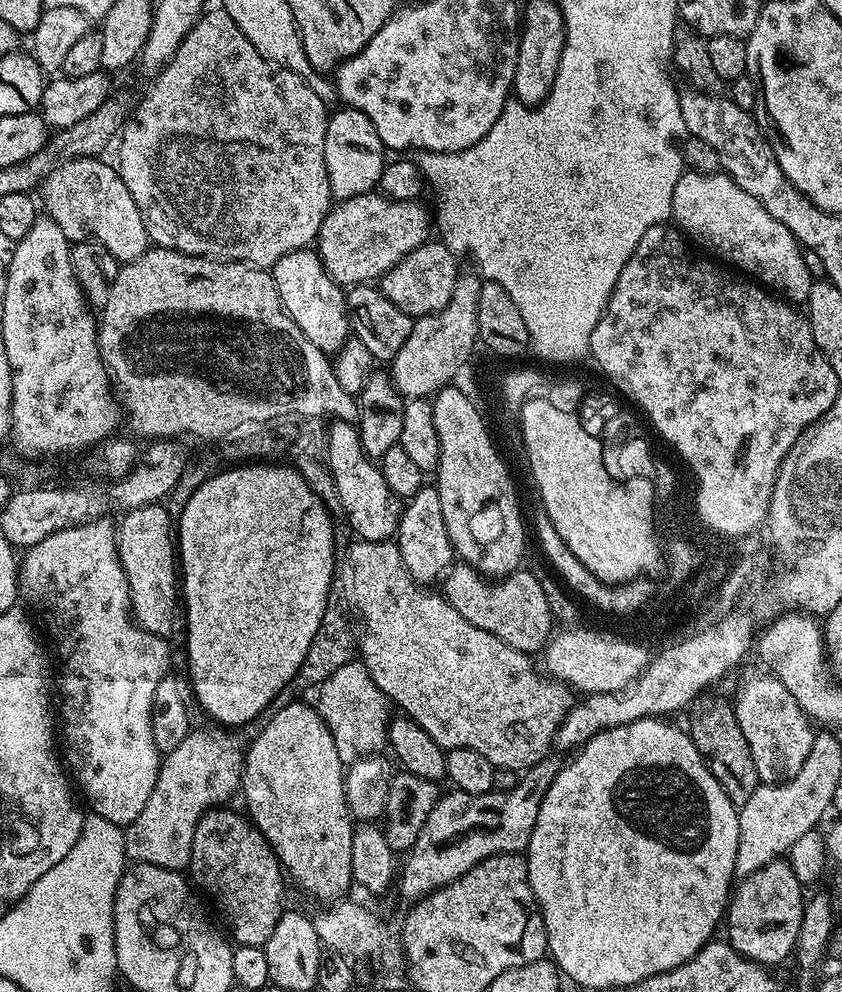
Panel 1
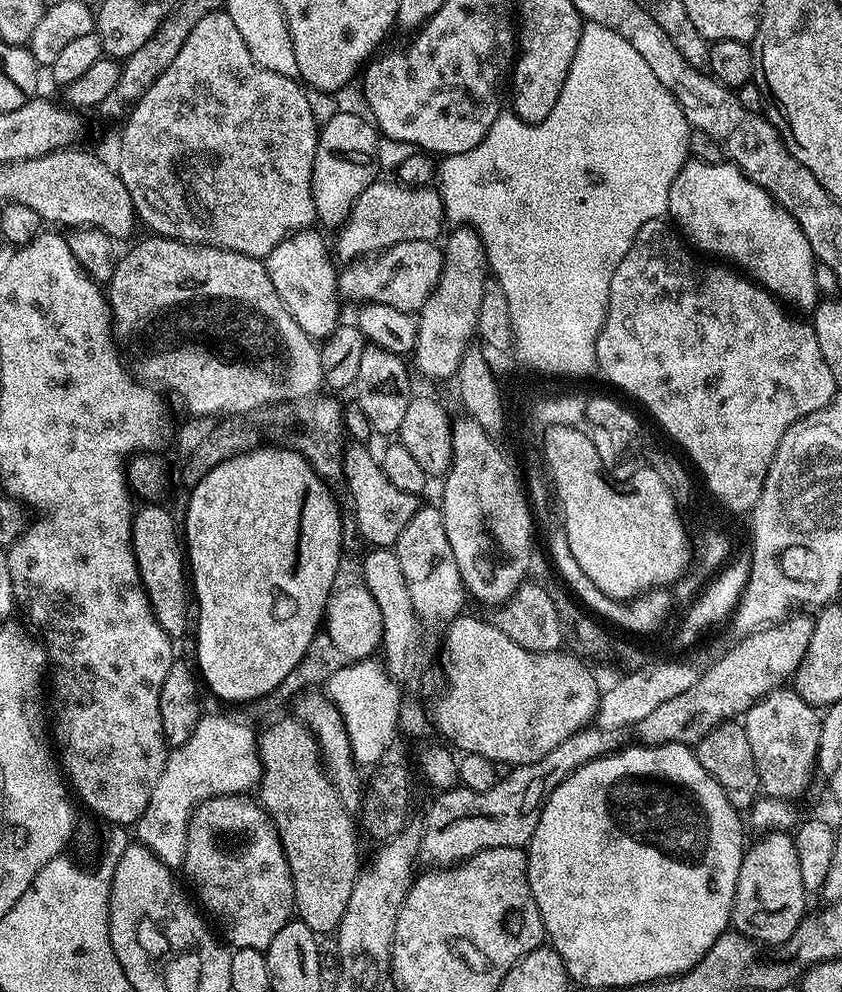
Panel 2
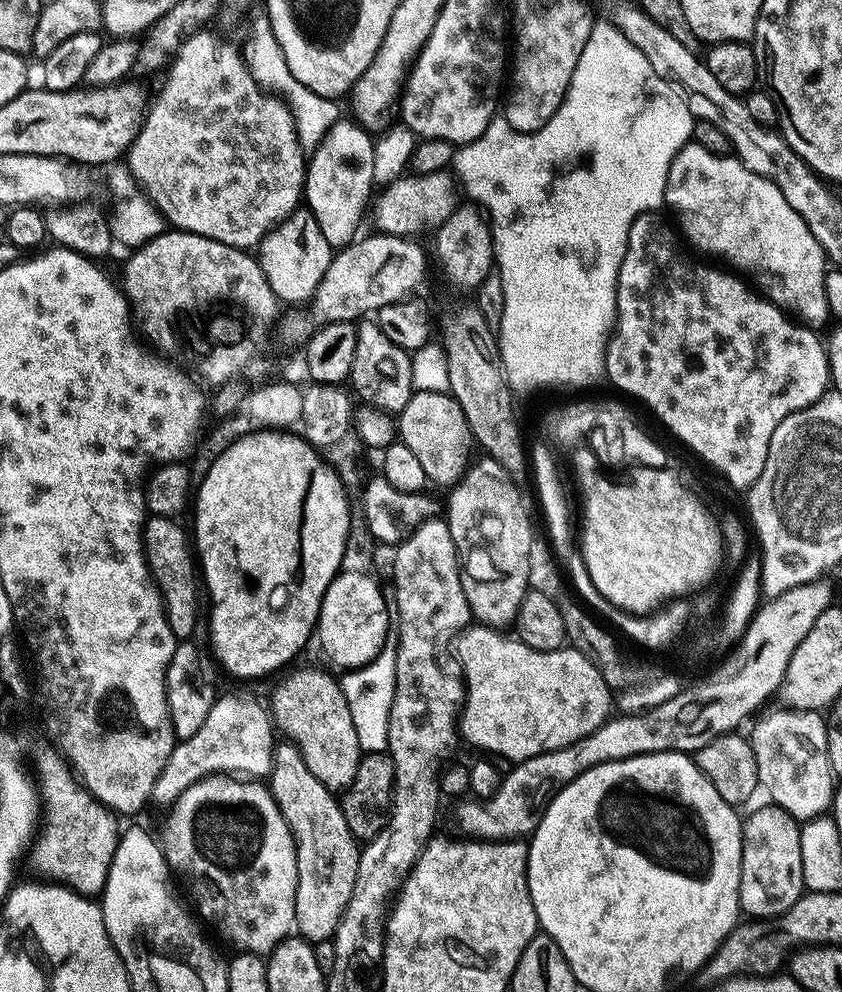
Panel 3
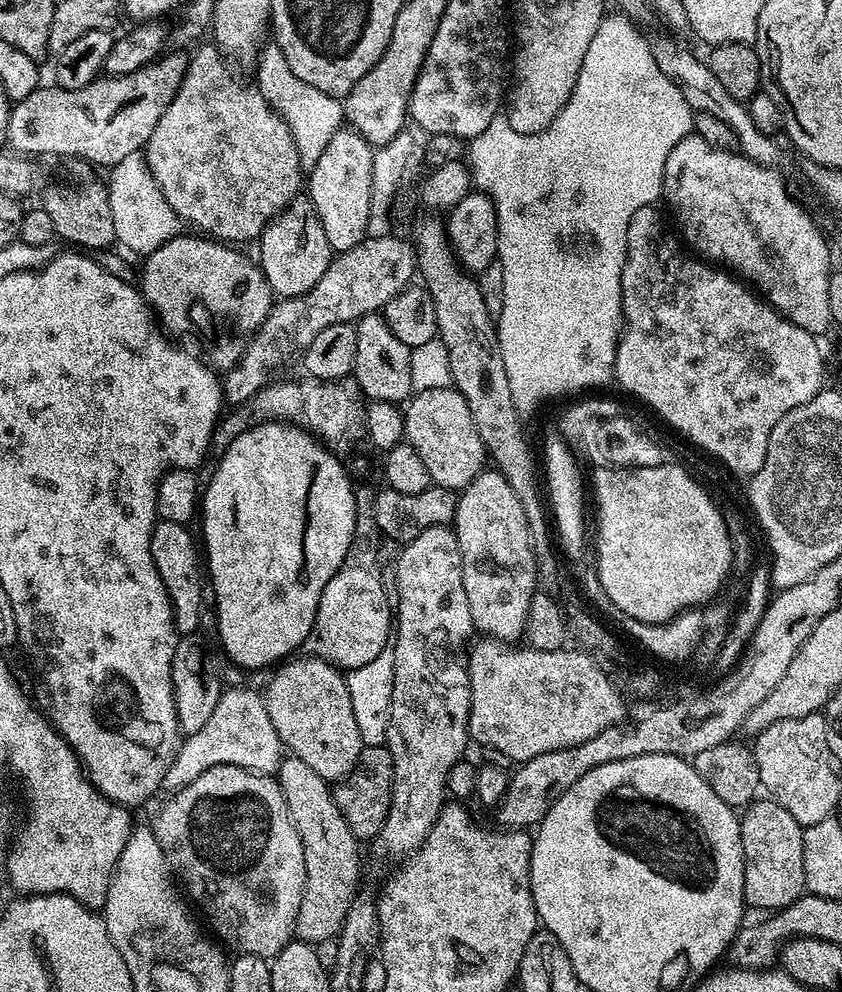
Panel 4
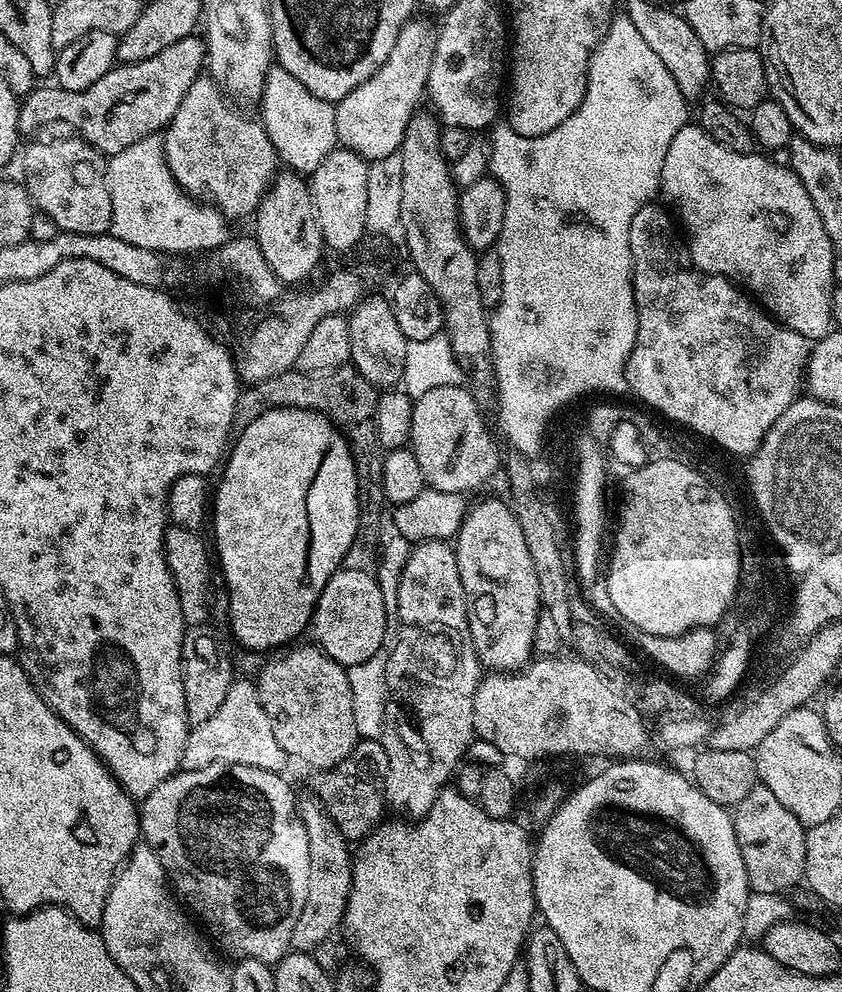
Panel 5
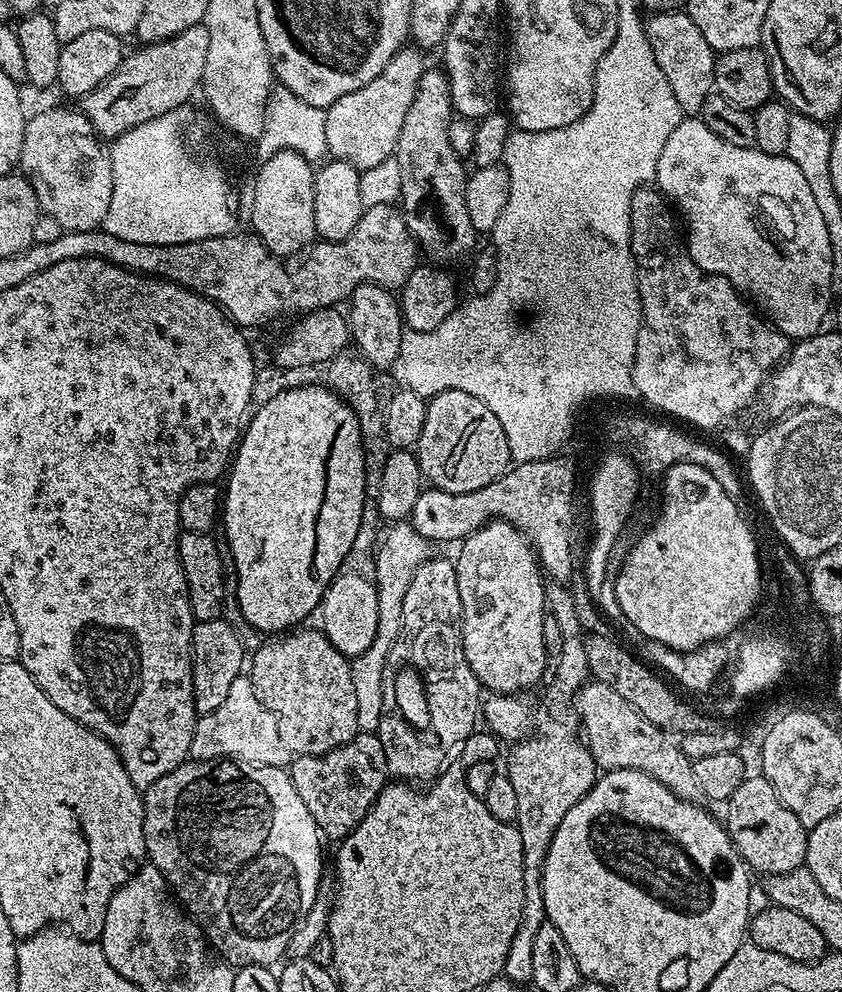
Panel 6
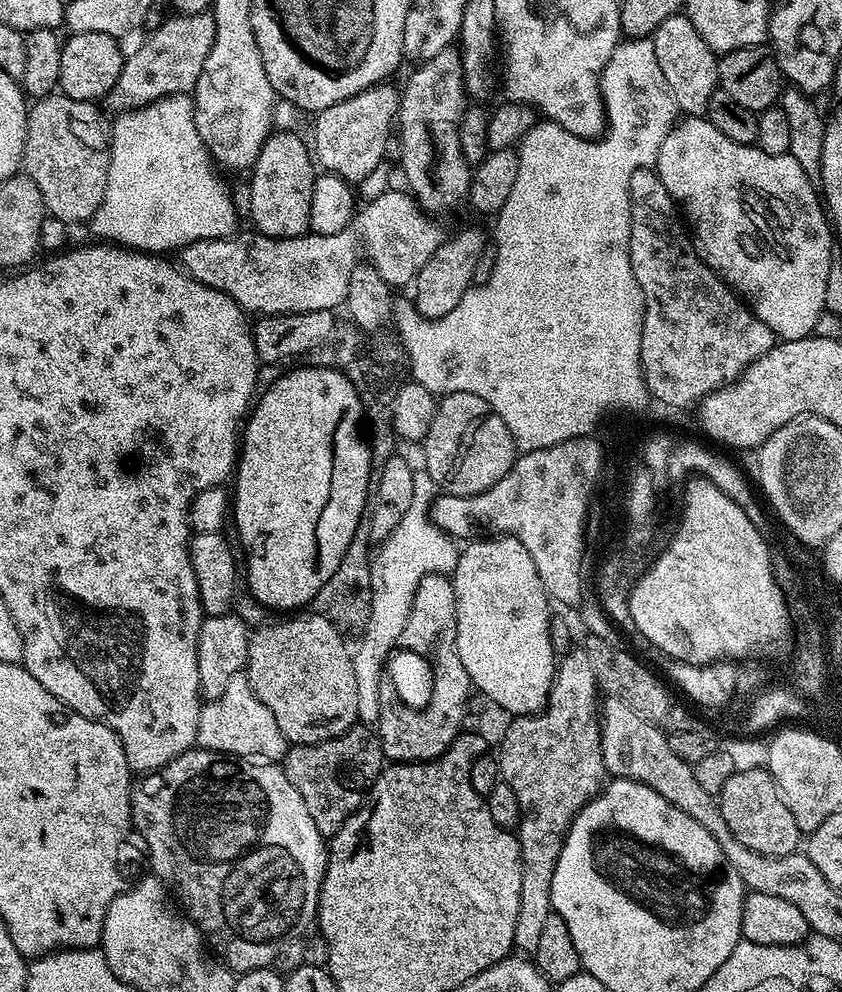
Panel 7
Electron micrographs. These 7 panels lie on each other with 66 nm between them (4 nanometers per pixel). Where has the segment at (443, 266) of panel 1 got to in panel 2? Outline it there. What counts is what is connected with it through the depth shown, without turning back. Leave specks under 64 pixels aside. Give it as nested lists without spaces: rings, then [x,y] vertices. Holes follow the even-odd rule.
[[[435,241],[402,242],[382,253],[349,263],[337,277],[337,291],[345,301],[352,300],[354,304],[382,304],[414,314],[440,283],[443,265],[443,249]]]

